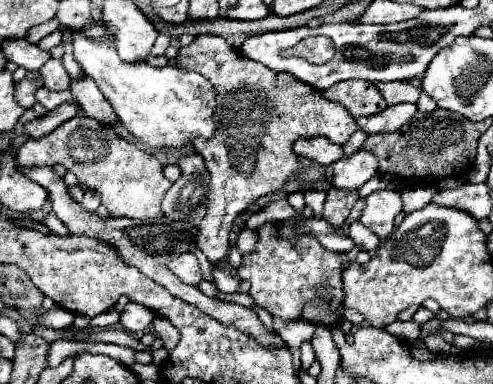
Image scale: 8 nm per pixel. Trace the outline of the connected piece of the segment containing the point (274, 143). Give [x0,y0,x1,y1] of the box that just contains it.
[176,35,358,263]

